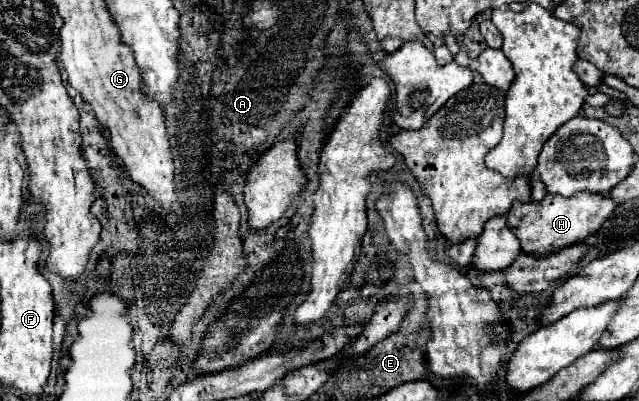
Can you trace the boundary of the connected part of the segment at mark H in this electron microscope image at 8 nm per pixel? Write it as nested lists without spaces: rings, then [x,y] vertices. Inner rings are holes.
[[[546,194],[542,202],[528,202],[528,204],[512,204],[512,210],[508,212],[508,228],[516,234],[520,240],[522,252],[530,256],[548,256],[552,252],[558,252],[562,248],[568,248],[572,244],[582,242],[590,234],[594,234],[604,220],[614,212],[616,204],[608,196],[592,196],[588,194],[576,194],[570,198],[552,196]]]

